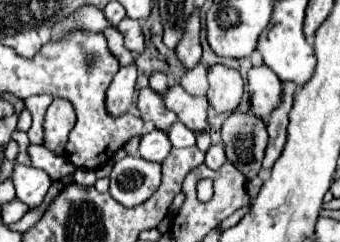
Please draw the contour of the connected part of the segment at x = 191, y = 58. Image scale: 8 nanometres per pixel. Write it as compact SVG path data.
M191 16L191 20L187 22L183 40L179 42L177 48L177 58L183 64L183 68L189 72L193 70L199 60L201 60L201 42L199 42L199 18Z

